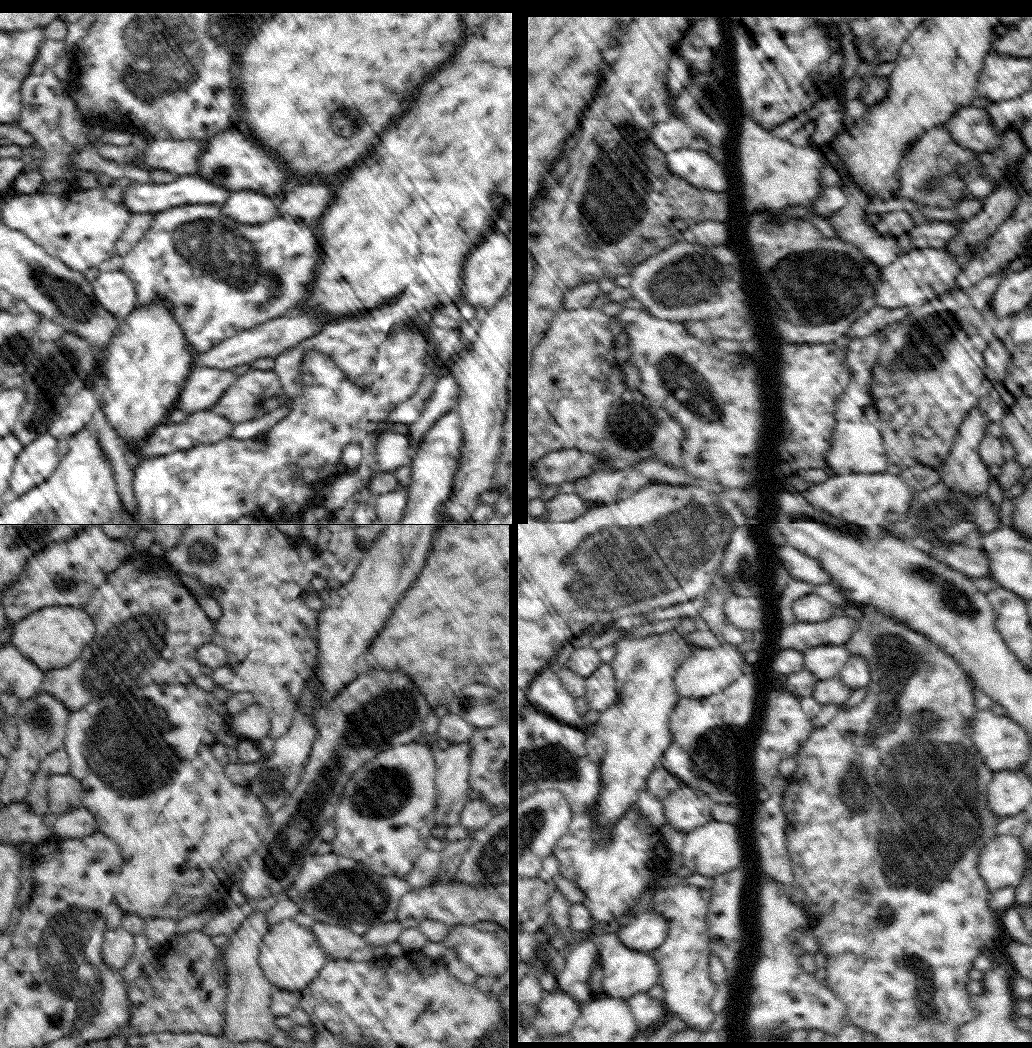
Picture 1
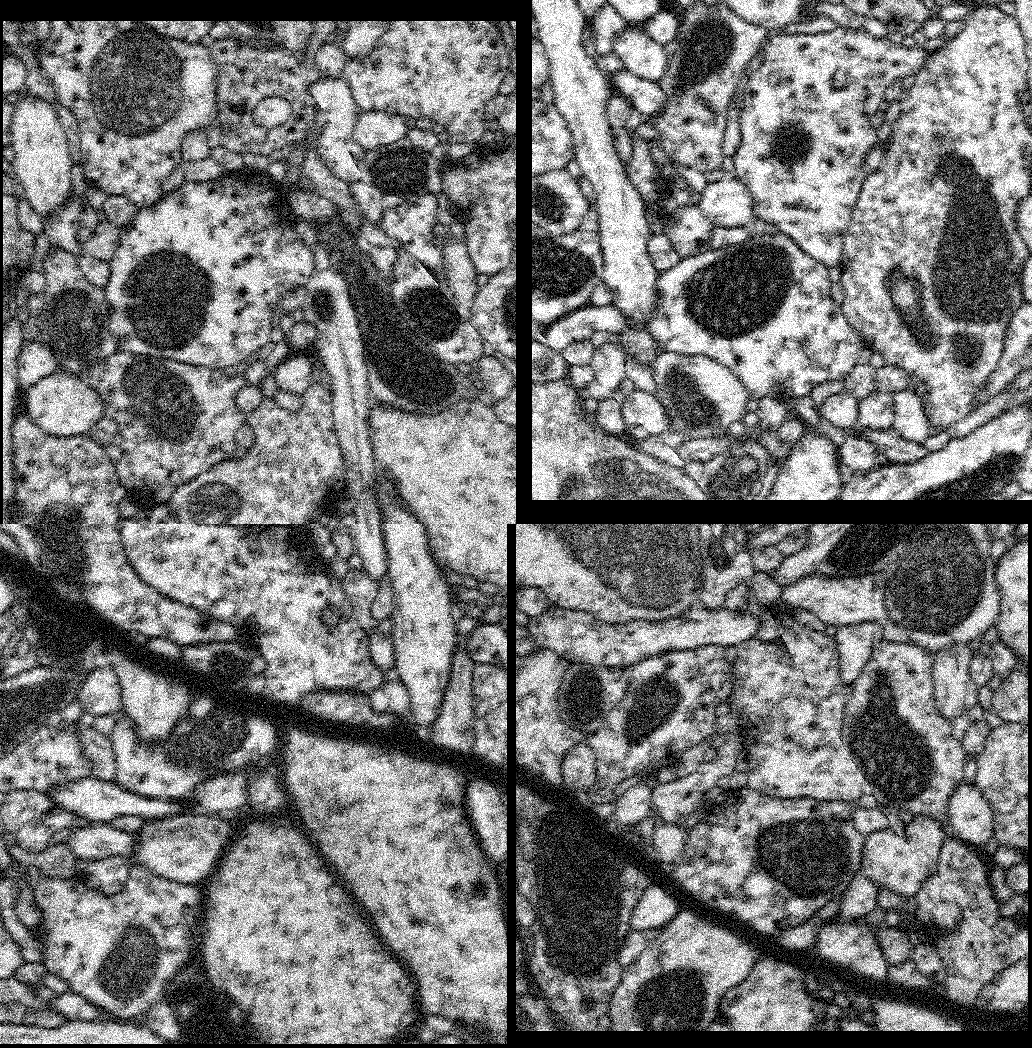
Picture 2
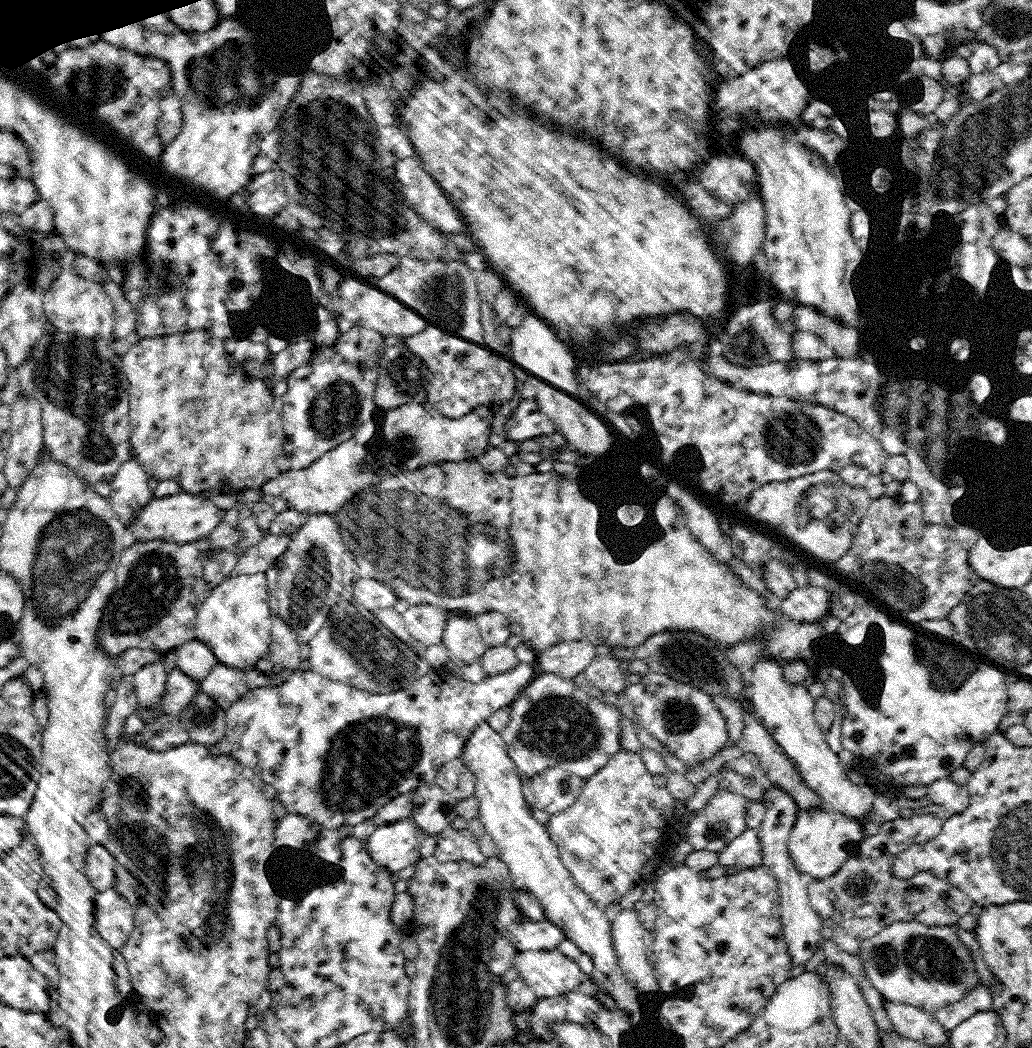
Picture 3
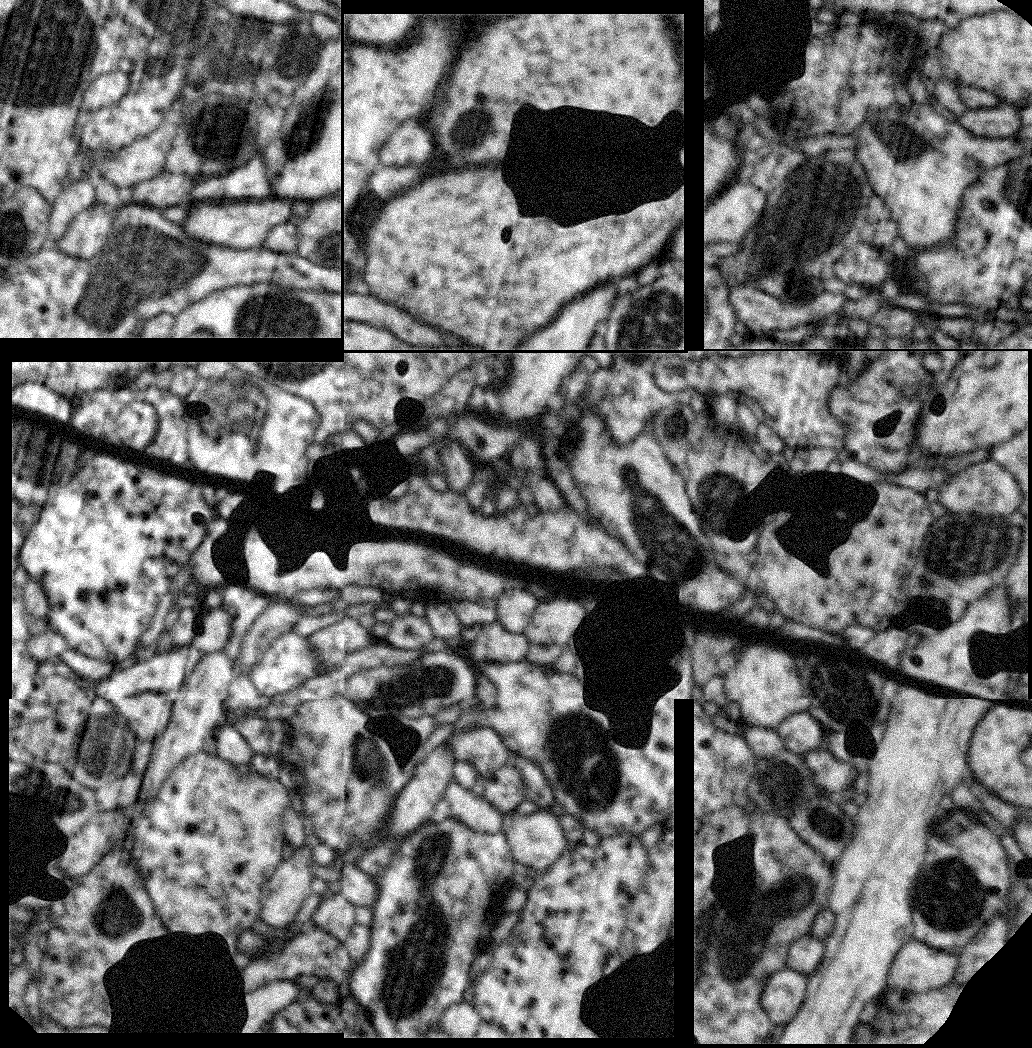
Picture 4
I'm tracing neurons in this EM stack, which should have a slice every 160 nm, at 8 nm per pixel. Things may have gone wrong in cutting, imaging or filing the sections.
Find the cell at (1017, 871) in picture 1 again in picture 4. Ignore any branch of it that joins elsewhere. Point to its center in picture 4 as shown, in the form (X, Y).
(782, 996)

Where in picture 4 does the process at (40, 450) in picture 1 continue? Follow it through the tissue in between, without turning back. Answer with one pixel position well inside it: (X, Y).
(85, 237)

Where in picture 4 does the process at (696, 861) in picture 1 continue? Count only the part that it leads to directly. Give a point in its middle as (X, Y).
(537, 840)

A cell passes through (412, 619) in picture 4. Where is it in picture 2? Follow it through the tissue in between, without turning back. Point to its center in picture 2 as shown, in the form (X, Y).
(496, 381)

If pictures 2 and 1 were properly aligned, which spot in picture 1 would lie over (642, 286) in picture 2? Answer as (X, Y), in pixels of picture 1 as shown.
(636, 751)

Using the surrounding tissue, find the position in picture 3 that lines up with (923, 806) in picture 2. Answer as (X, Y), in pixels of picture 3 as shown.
(26, 344)

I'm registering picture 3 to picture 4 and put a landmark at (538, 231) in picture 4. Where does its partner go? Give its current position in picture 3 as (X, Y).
(577, 228)

